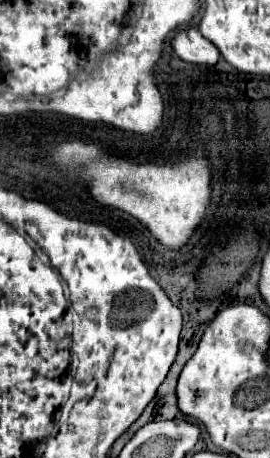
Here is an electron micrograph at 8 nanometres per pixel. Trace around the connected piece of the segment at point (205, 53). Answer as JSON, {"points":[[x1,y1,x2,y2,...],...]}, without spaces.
{"points":[[196,27,178,31,172,39,172,49,180,59,194,65,216,65,220,59,218,49,208,39,204,39]]}

